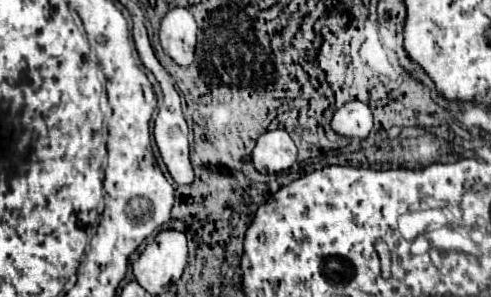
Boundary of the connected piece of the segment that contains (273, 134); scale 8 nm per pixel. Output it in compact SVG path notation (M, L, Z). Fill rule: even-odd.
M268 131L258 137L252 151L252 163L262 175L286 171L296 163L296 145L286 131Z

